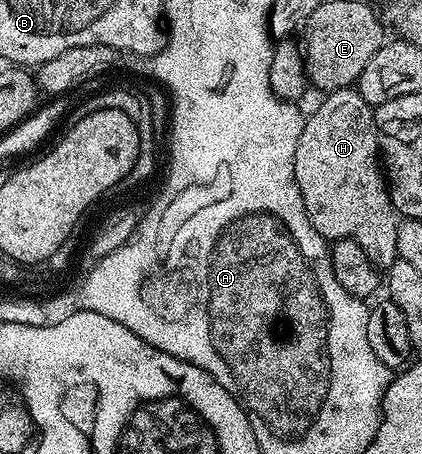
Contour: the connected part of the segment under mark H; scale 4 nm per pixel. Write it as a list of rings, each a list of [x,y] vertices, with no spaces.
[[[355,87],[340,88],[329,92],[324,101],[305,119],[298,146],[294,150],[294,178],[310,218],[310,226],[318,230],[324,239],[353,240],[366,250],[366,258],[381,270],[387,270],[398,258],[398,213],[392,207],[392,197],[388,195],[382,160],[378,155],[380,141],[376,131],[376,114],[373,105],[362,98]]]

